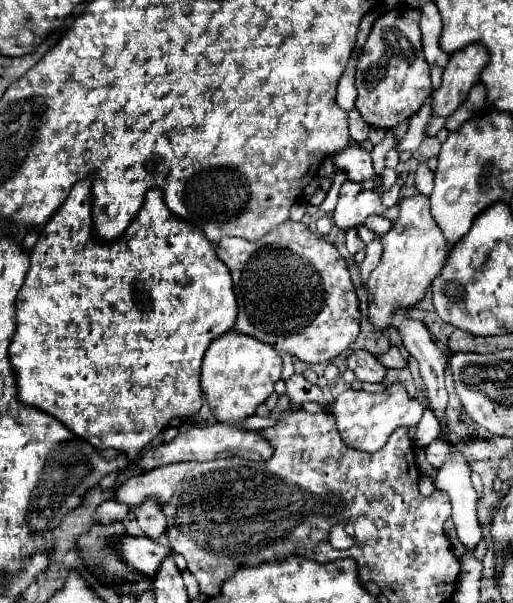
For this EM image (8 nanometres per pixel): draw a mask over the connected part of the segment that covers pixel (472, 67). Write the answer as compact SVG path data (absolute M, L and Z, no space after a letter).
M480 42L452 54L444 68L442 84L432 96L432 110L436 116L450 116L466 98L472 86L480 84L480 74L488 66L488 48Z

